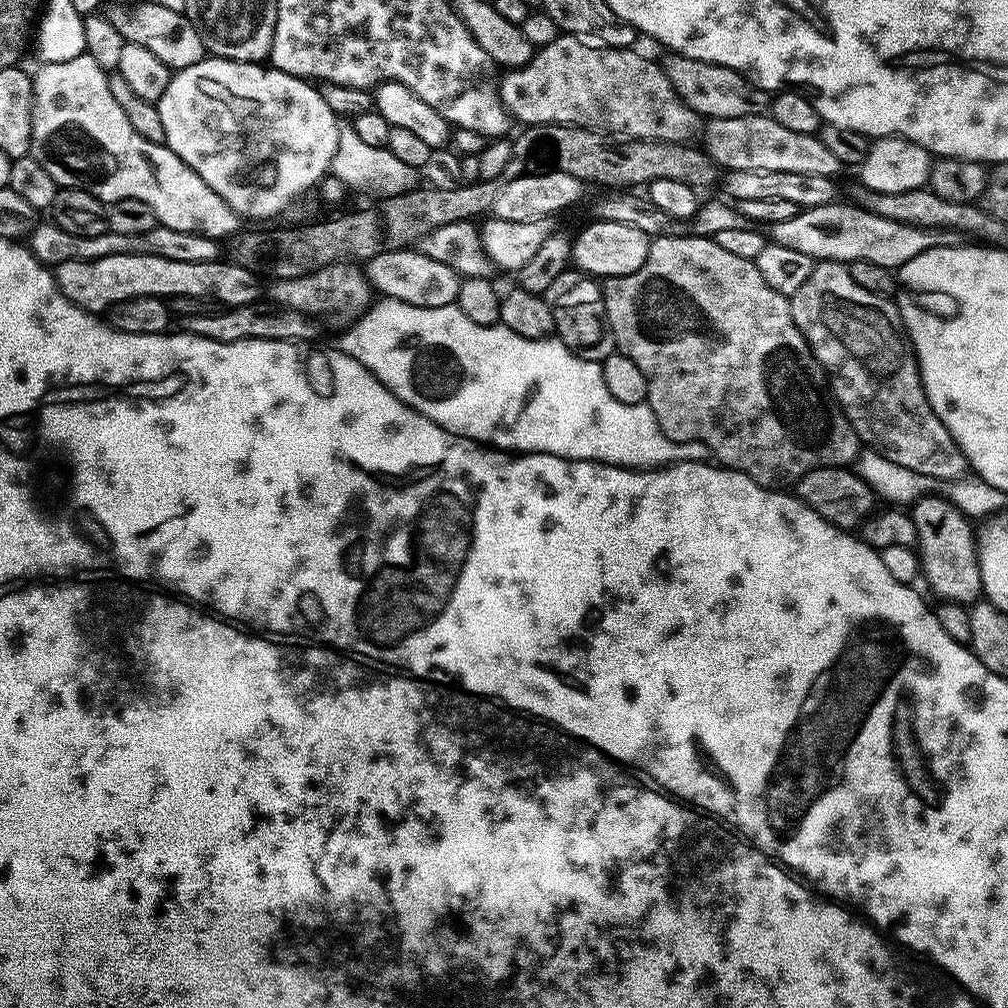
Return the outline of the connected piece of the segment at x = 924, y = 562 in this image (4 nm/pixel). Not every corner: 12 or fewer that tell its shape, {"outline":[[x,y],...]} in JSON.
{"outline":[[943,494],[911,505],[923,579],[941,601],[984,587],[973,521]]}

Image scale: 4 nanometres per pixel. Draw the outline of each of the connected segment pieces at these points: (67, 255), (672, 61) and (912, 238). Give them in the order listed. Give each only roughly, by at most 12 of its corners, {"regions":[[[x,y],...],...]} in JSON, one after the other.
{"regions":[[[37,223],[26,240],[45,266],[114,254],[221,259],[221,241],[163,226],[146,234],[66,234]],[[669,55],[664,73],[702,118],[762,116],[770,92],[743,72]],[[843,202],[771,225],[771,243],[814,262],[899,270],[947,248],[943,228]]]}

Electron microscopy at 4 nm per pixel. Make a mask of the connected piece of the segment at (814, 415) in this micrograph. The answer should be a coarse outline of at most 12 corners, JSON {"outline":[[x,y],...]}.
{"outline":[[719,239],[603,281],[676,444],[769,490],[855,465],[792,302]]}

